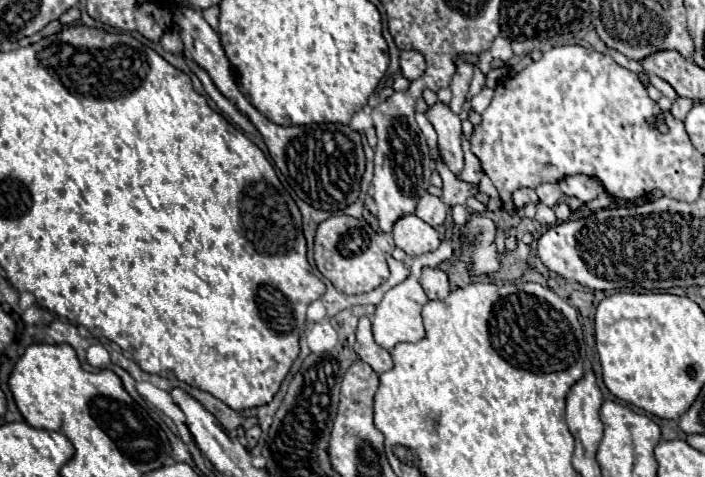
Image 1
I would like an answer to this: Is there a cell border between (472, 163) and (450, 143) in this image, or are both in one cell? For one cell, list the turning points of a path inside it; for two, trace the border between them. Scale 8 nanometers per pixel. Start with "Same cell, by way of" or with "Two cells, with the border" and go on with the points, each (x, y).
Two cells, with the border (457, 173), (462, 172), (464, 169), (464, 152), (462, 150), (460, 138), (462, 132)

